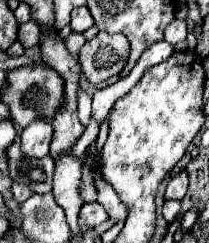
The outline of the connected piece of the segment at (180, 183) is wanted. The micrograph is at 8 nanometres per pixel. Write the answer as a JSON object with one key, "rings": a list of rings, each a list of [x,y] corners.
{"rings":[[[181,171],[179,175],[175,175],[169,185],[167,185],[167,191],[165,191],[165,199],[183,199],[185,193],[187,193],[187,185],[189,185],[189,175],[187,171]]]}

